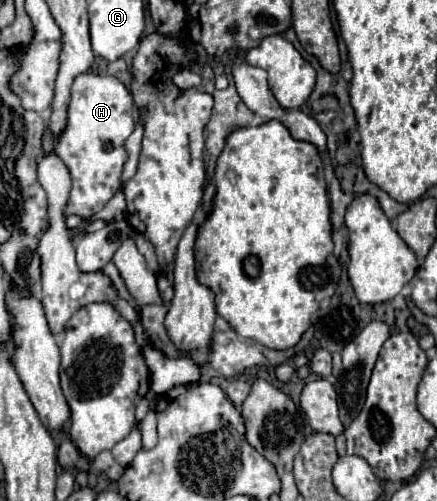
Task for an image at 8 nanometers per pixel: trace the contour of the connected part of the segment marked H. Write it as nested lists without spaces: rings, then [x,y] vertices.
[[[82,73],[72,83],[68,119],[60,135],[50,137],[50,129],[44,129],[42,151],[44,155],[56,153],[70,171],[72,189],[68,195],[64,215],[92,217],[96,215],[106,201],[114,197],[122,181],[122,165],[126,161],[124,141],[134,131],[134,101],[130,91],[112,75]]]

